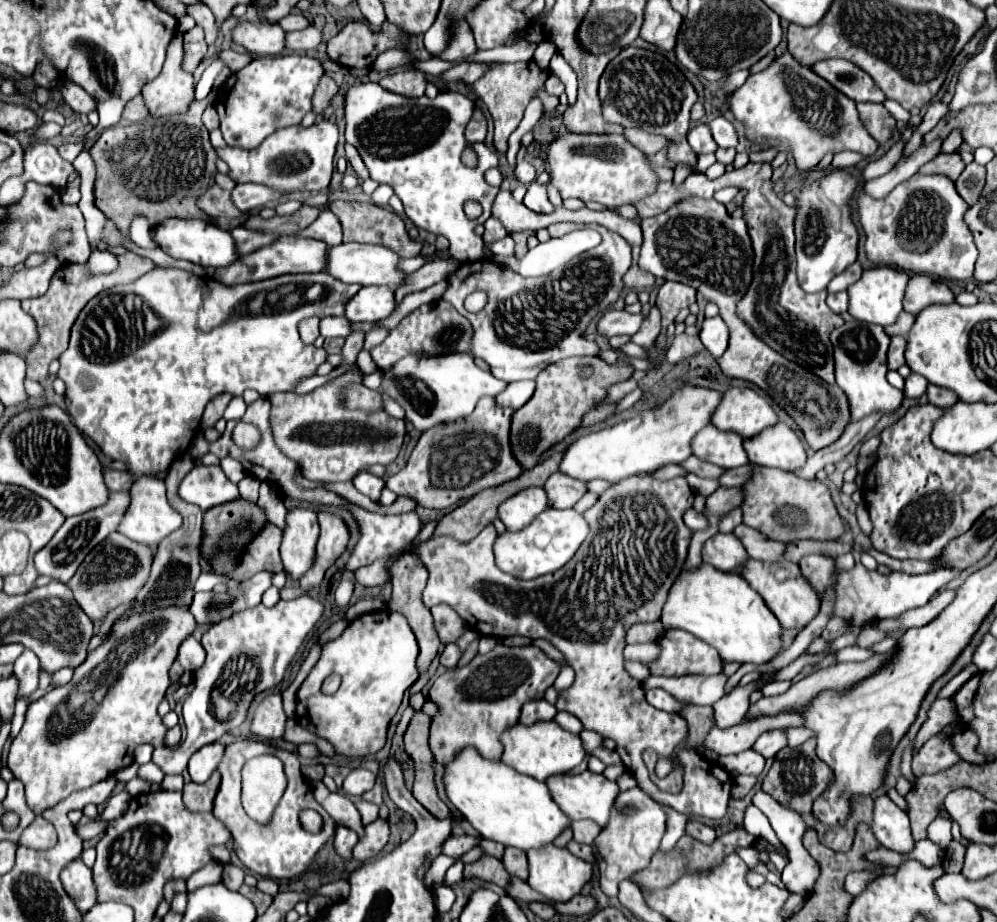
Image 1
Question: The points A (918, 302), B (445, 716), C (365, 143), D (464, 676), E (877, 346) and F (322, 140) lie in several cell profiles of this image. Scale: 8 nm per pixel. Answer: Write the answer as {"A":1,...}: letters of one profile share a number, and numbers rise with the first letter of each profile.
{"A":1,"B":2,"C":3,"D":2,"E":4,"F":5}

